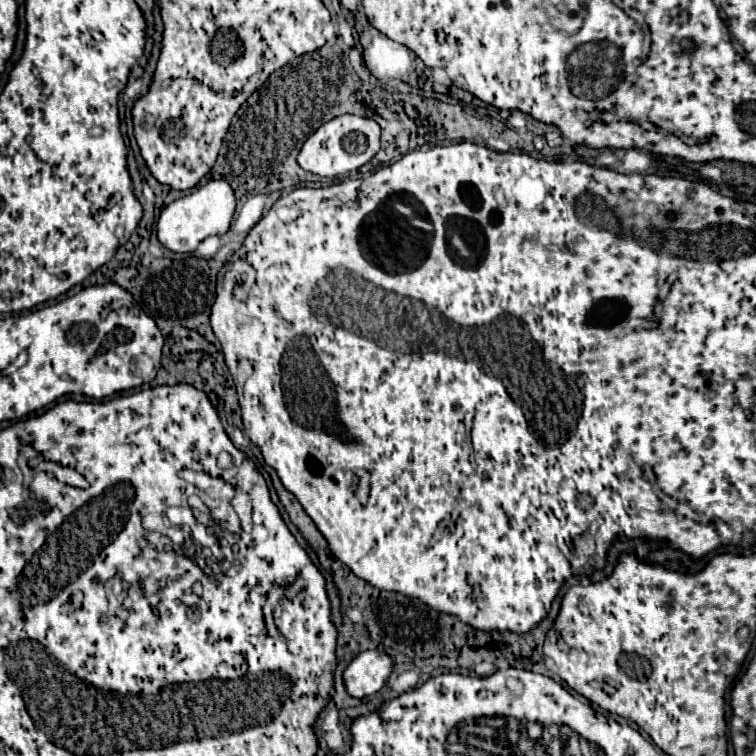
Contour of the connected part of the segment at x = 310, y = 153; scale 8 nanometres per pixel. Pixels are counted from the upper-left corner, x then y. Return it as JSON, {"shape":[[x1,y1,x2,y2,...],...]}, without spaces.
{"shape":[[340,115,324,123,314,135,306,139,298,153,298,165,304,171,316,173,320,177,334,179,348,171,366,165,380,151,380,125,368,117,360,115]]}

